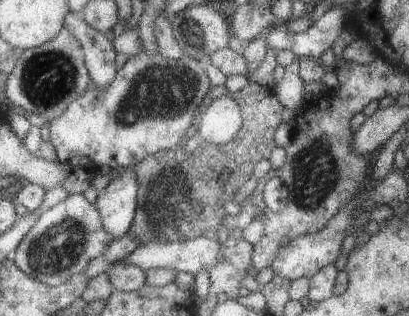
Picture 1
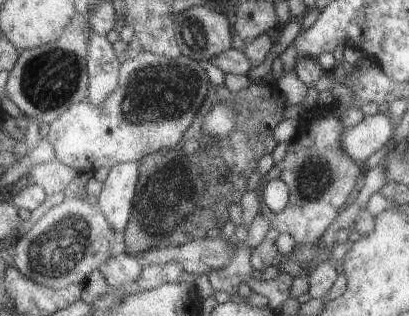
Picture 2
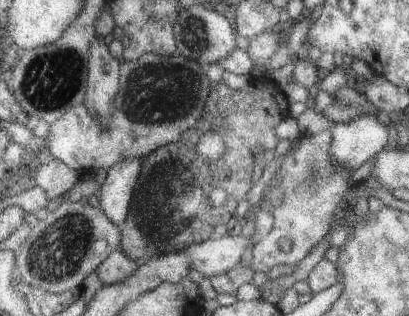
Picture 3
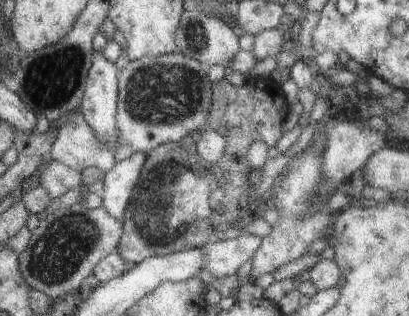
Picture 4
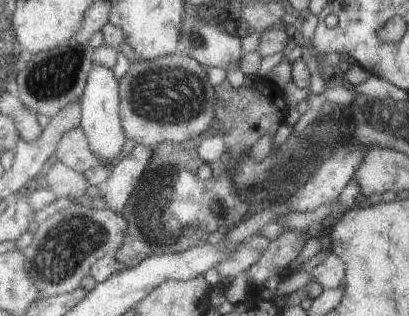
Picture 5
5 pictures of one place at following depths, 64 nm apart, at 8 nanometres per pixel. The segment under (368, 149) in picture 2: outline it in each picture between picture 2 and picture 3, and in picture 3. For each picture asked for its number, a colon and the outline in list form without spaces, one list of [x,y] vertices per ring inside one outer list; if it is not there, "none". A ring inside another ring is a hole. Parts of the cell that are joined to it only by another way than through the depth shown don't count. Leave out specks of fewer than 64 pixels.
3: [[[375,114],[359,116],[347,124],[333,124],[331,158],[335,164],[355,172],[367,158],[377,156],[387,142],[387,128]]]

